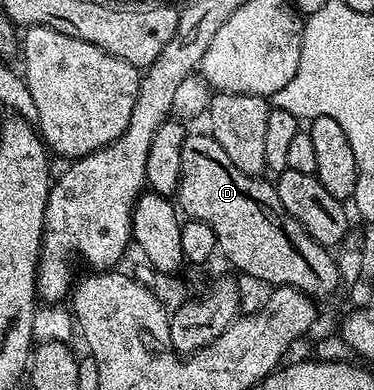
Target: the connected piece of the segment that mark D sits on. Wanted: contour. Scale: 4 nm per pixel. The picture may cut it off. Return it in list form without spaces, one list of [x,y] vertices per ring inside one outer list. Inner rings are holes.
[[[187,135],[184,150],[180,154],[180,170],[182,177],[176,193],[177,207],[189,219],[199,220],[209,226],[218,239],[217,251],[226,255],[226,260],[232,267],[239,268],[244,275],[251,276],[254,280],[263,280],[269,286],[295,288],[311,298],[330,296],[337,290],[338,284],[340,285],[338,262],[331,249],[317,244],[306,233],[304,226],[300,226],[296,218],[287,214],[278,197],[277,187],[271,181],[269,184],[262,176],[244,174],[244,170],[238,169],[232,163],[232,158],[224,154],[220,142],[216,142],[213,136]]]

